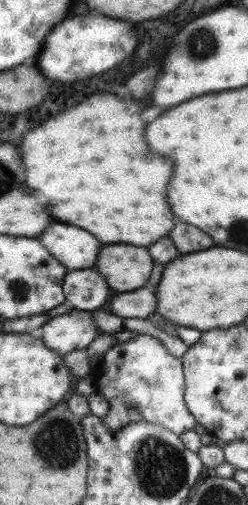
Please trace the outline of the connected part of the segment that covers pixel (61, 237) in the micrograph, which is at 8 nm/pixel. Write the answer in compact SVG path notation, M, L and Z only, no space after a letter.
M49 223L37 238L47 253L63 264L67 271L93 267L99 251L99 243L93 235L63 223Z

